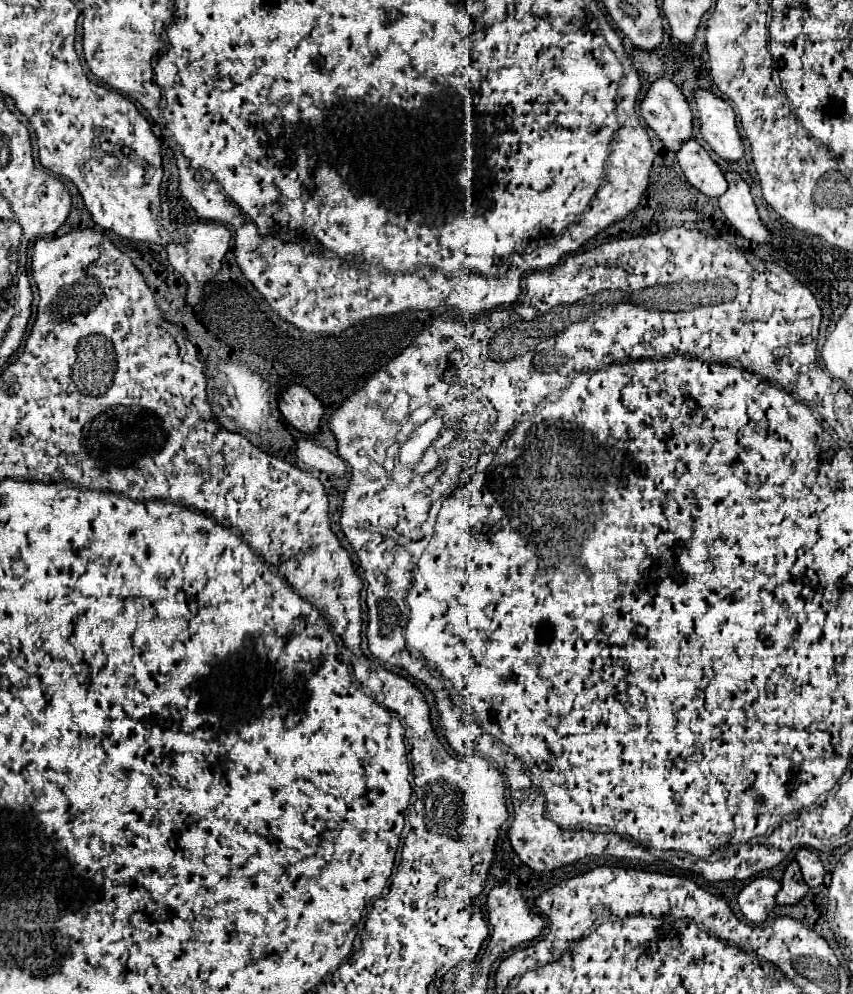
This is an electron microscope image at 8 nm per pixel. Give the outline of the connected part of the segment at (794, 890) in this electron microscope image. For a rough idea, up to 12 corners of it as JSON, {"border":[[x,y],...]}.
{"border":[[796,860],[784,872],[780,906],[798,904],[808,886]]}

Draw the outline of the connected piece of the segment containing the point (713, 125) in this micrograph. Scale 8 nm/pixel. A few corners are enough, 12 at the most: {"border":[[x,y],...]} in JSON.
{"border":[[696,90],[704,142],[726,162],[744,144],[730,104]]}

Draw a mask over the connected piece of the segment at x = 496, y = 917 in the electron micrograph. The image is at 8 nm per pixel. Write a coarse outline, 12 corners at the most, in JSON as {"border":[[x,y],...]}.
{"border":[[495,886],[487,897],[492,964],[536,940],[546,926],[522,892]]}

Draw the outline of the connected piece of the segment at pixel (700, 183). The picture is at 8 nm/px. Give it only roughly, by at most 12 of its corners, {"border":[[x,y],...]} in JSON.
{"border":[[684,142],[678,162],[688,182],[710,198],[728,188],[698,142]]}

